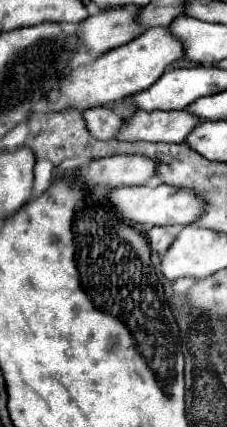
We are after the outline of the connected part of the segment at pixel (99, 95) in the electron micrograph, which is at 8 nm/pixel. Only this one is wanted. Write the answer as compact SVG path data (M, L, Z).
M167 26L149 28L139 38L131 40L129 44L109 50L93 64L79 66L69 76L65 76L57 92L51 94L51 108L53 110L65 110L65 108L87 110L93 106L107 106L111 102L121 102L137 92L147 90L151 84L155 84L163 76L163 70L169 64L181 60L183 56L185 56L183 42L177 36L173 36Z

